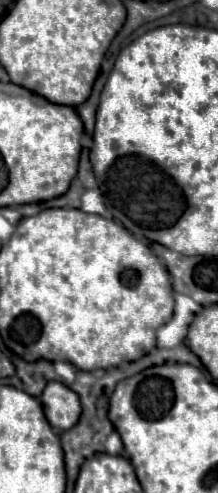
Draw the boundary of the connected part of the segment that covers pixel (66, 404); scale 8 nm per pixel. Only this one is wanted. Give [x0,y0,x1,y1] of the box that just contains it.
[40,382,80,430]

